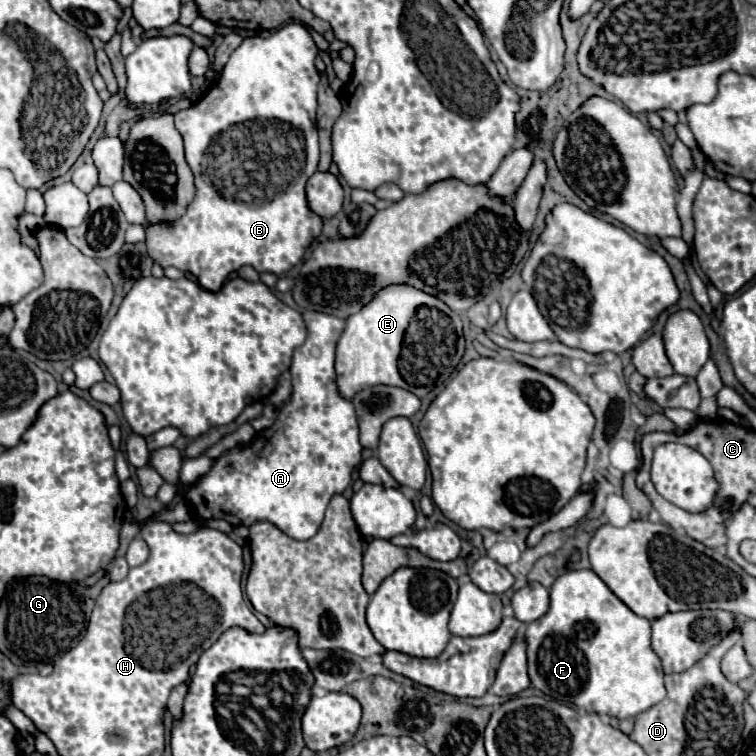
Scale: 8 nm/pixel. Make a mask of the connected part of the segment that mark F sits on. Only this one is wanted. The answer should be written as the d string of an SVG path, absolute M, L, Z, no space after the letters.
M569 571L551 587L549 611L527 625L529 679L545 695L599 715L629 719L665 697L661 659L651 649L651 623L635 615L595 571Z

